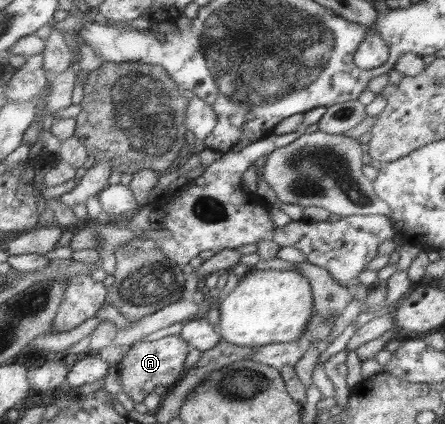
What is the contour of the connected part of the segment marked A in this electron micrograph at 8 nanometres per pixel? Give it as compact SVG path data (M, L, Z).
M179 334L168 335L151 342L133 343L116 366L120 373L121 390L137 404L141 403L157 385L174 386L186 371L182 363L189 348L190 345Z

